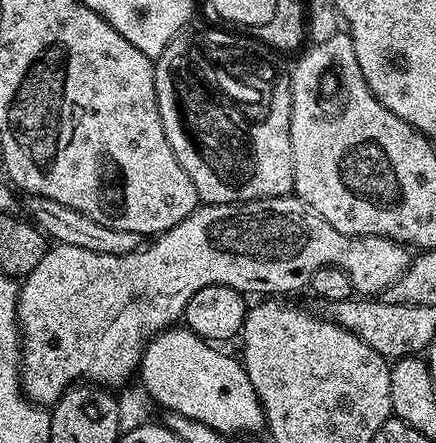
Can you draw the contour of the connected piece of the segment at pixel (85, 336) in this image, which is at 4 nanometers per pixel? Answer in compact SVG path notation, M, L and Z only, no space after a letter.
M294 193L290 195L278 195L277 197L273 197L272 199L254 199L253 201L245 201L244 203L203 203L202 205L196 207L193 213L189 213L189 217L185 217L177 225L173 225L172 227L170 227L168 231L154 236L154 238L152 238L148 243L146 245L140 246L138 250L125 253L123 256L110 256L109 253L90 252L89 249L77 248L76 245L55 243L54 245L48 246L45 257L41 257L41 262L39 262L39 264L37 265L37 269L33 269L33 273L29 273L22 280L19 289L19 304L17 305L17 313L19 314L19 334L21 336L21 362L18 364L18 369L23 393L27 396L28 399L31 400L32 403L37 403L40 405L54 405L54 403L65 392L67 392L68 387L76 386L76 384L78 384L80 381L86 381L92 385L98 385L100 387L106 387L108 389L116 389L115 387L121 386L122 383L130 377L130 375L134 376L136 372L138 372L139 364L143 362L143 351L147 347L148 343L150 343L151 340L154 339L160 331L165 331L168 327L174 327L180 322L180 320L182 320L185 305L189 305L189 297L193 297L193 293L197 293L201 289L205 289L205 285L229 285L233 289L237 289L238 291L243 292L244 296L247 297L252 297L251 295L259 295L255 297L287 297L290 296L287 295L290 293L290 291L299 291L302 289L302 287L304 290L304 288L306 288L308 284L310 284L313 273L317 273L317 269L332 266L336 267L337 269L341 269L345 273L349 273L349 281L351 282L352 288L354 288L354 290L358 292L360 296L379 297L382 296L384 292L386 292L387 288L393 286L395 282L397 282L397 280L400 279L400 277L402 277L405 272L407 272L407 267L410 266L413 260L412 252L408 250L408 248L404 246L404 244L396 243L394 239L386 239L385 237L381 237L380 235L365 235L362 237L357 235L346 235L345 233L341 233L337 229L333 229L333 225L329 225L329 221L325 221L323 218L320 217L320 215L317 214L316 211L313 210L312 207L302 203L302 201L299 200L299 196Z

